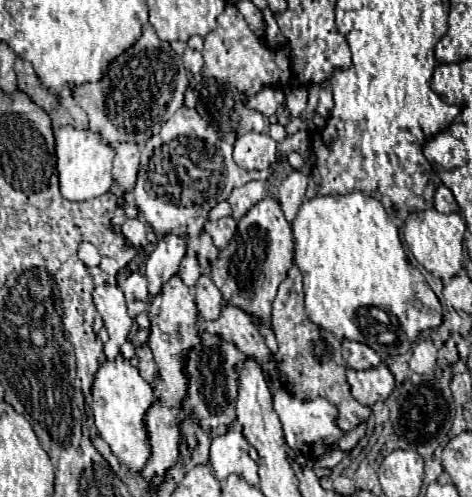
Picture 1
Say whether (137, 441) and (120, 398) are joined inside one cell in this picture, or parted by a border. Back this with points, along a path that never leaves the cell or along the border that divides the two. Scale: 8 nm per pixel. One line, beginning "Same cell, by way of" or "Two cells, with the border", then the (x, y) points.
Same cell, by way of (118, 422)

